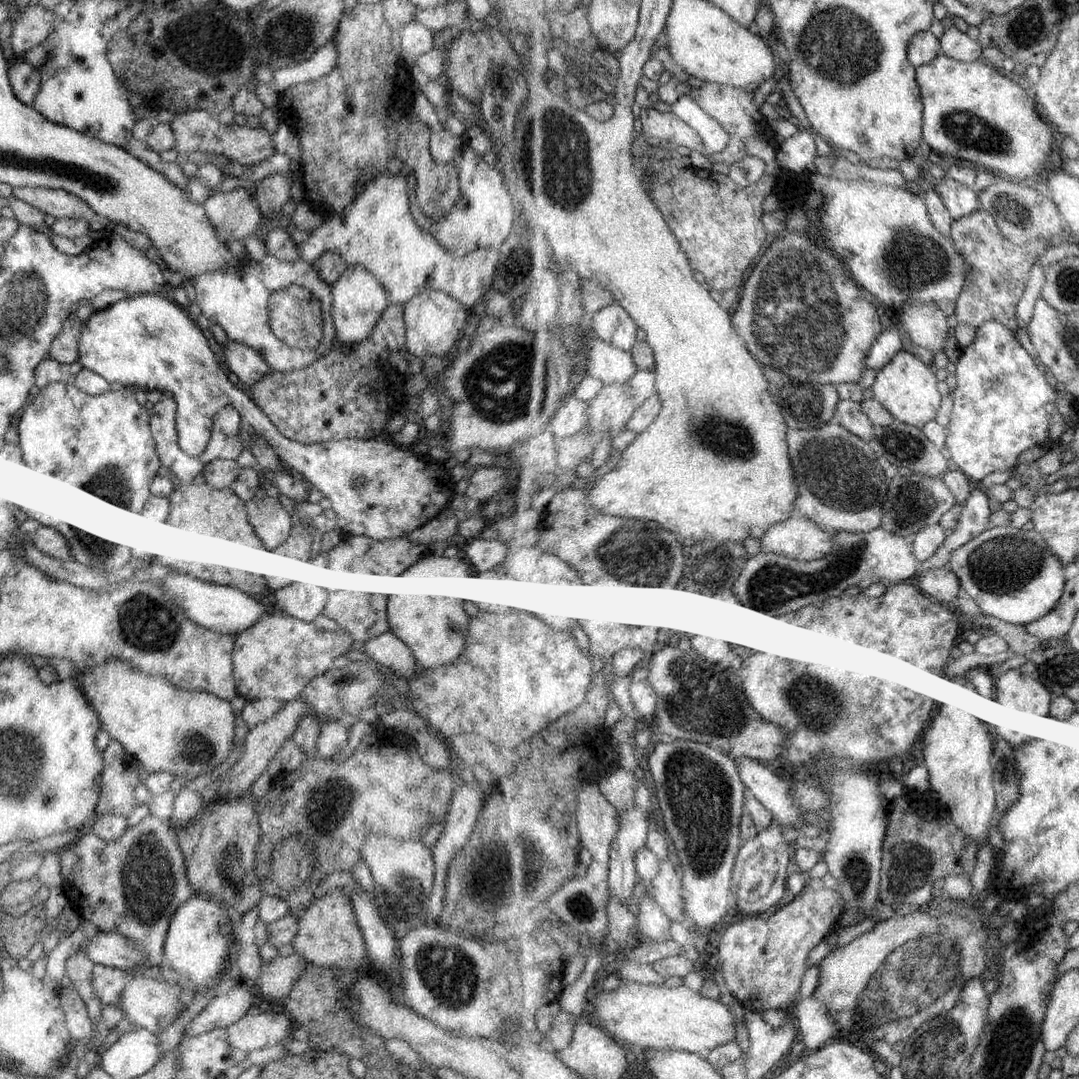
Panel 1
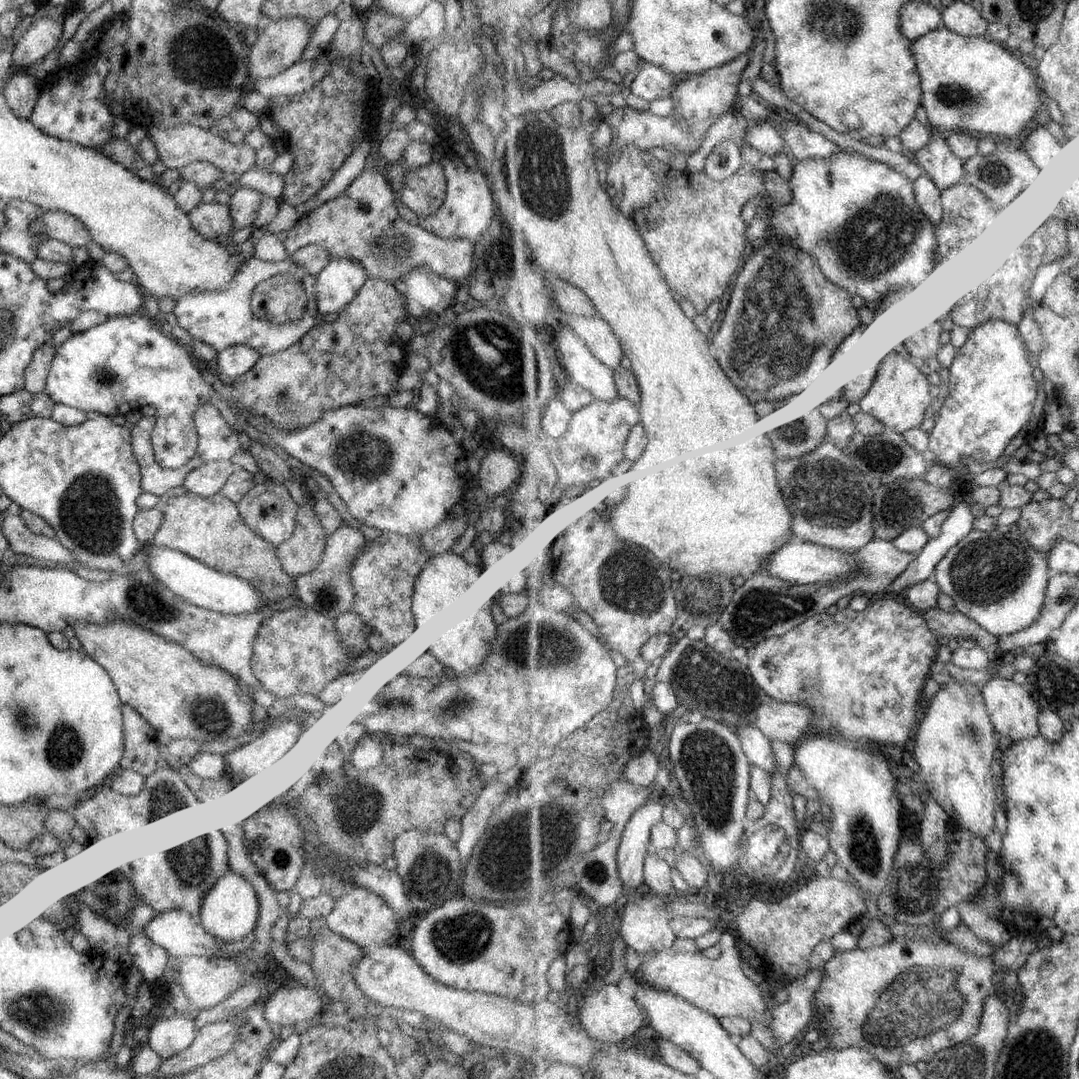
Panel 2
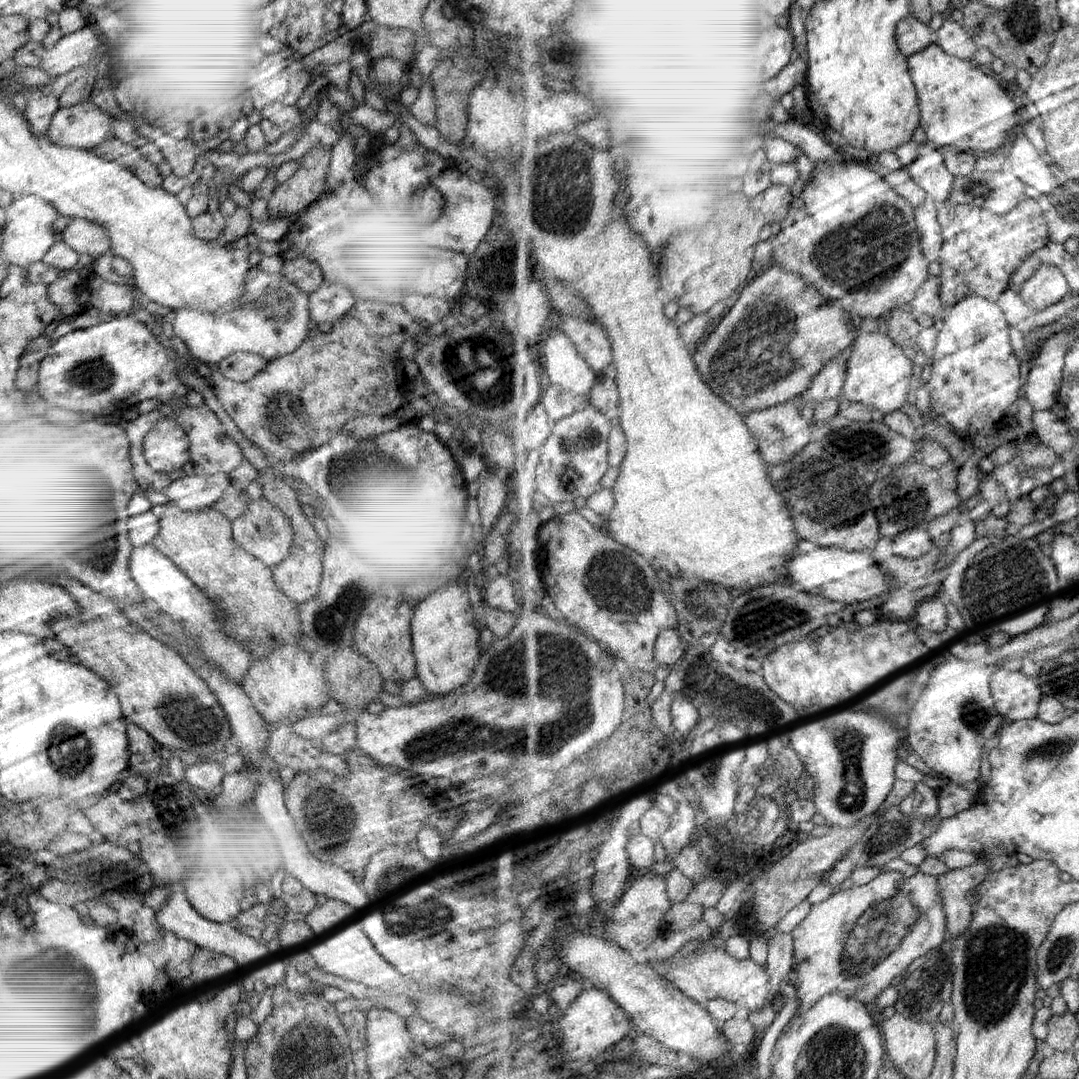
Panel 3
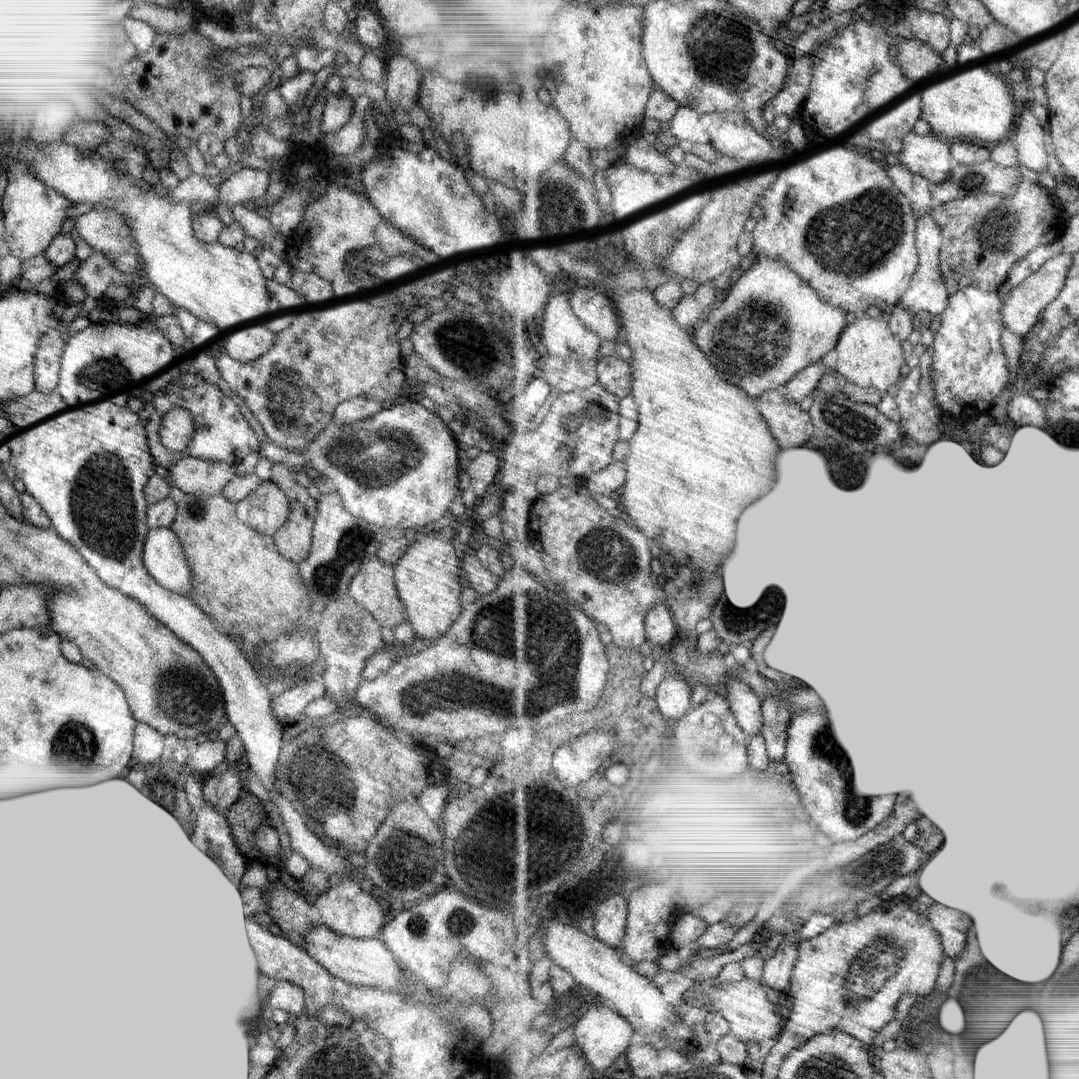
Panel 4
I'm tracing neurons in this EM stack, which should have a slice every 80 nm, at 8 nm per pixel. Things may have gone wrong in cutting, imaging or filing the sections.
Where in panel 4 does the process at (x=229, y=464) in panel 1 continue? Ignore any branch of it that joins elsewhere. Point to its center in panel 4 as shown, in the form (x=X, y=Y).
(x=201, y=476)

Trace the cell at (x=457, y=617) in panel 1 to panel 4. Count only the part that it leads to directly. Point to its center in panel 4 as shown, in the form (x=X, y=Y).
(x=427, y=579)

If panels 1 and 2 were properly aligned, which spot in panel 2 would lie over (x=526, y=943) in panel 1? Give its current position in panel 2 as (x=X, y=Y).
(x=541, y=907)

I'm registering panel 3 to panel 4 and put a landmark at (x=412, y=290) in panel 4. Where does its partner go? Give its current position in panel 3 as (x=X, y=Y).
(x=416, y=308)

